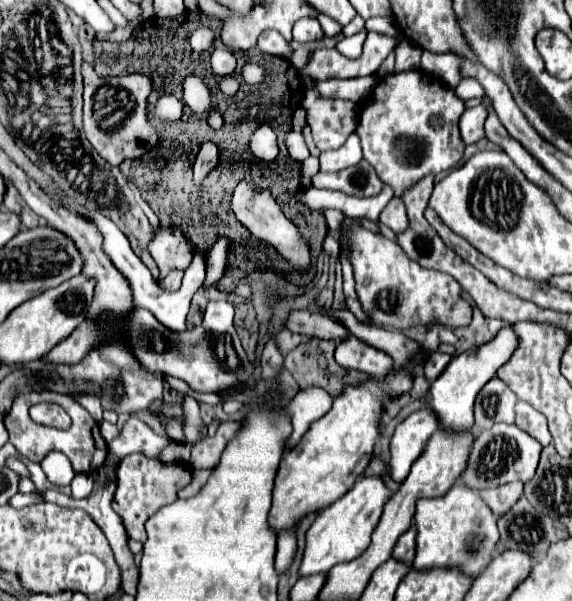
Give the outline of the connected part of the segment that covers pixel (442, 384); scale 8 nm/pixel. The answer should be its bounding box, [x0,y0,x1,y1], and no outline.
[427,326,517,434]

